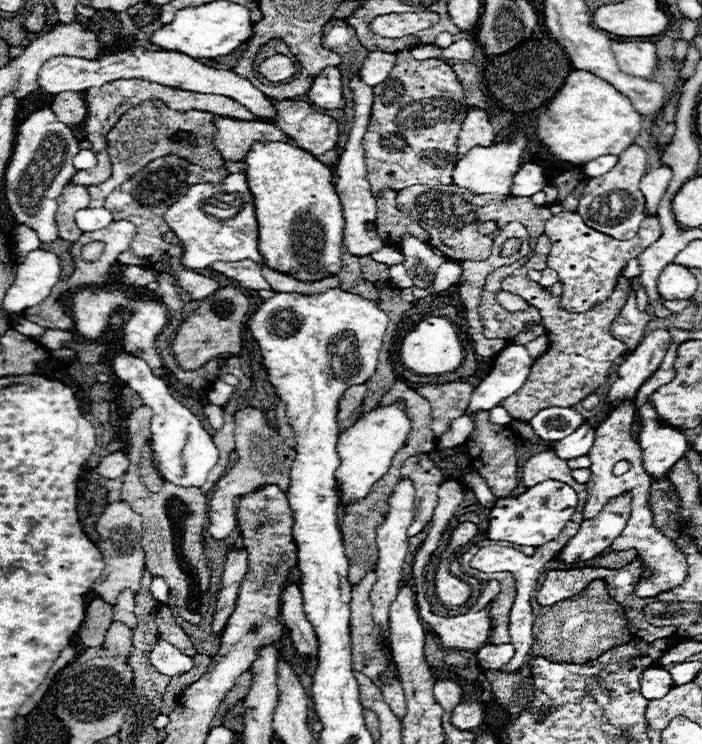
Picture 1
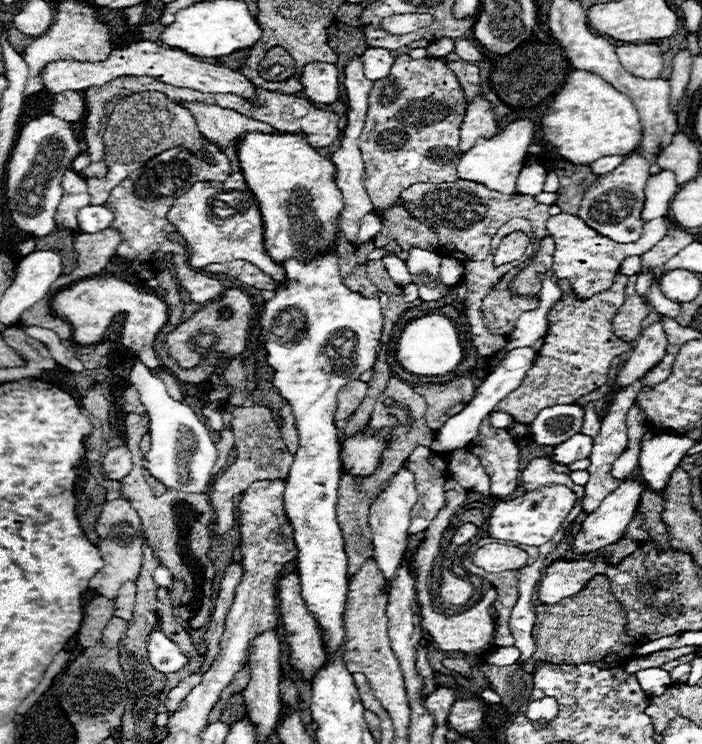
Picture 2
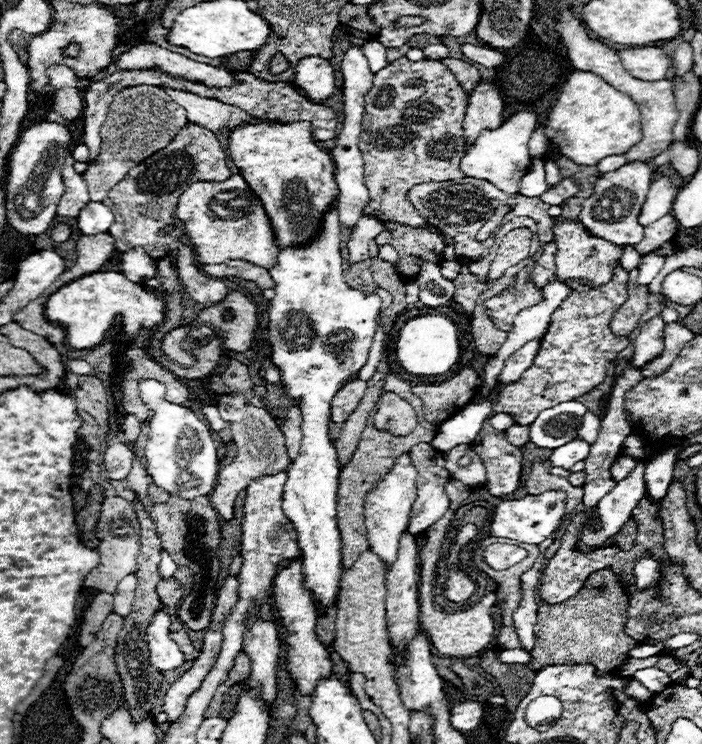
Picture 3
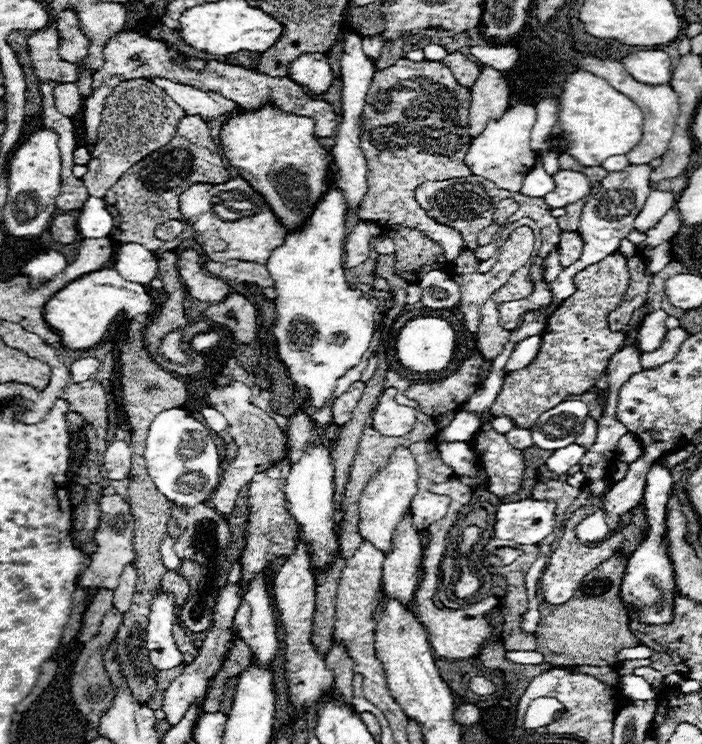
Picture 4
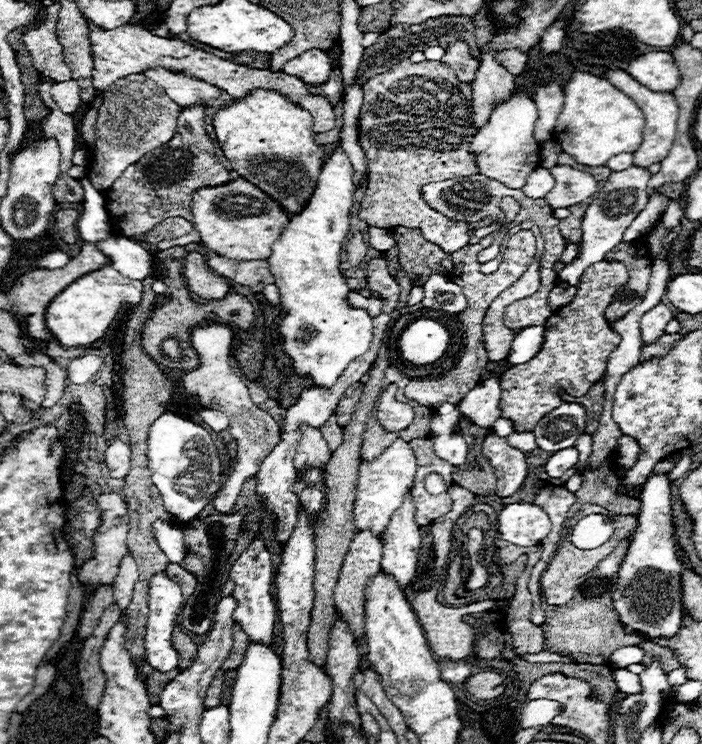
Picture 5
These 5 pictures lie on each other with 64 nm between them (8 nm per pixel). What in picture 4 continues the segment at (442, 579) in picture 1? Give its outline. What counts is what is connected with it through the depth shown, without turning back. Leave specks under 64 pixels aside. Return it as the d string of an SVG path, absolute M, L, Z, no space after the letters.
M466 570L466 576L458 576L452 590L458 598L466 598L466 596L472 596L480 586L482 586L480 576L474 570Z

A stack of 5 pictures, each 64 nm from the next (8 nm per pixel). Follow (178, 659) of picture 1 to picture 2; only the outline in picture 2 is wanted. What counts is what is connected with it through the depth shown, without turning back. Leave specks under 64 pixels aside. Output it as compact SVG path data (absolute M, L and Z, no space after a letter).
M158 622L156 628L150 632L150 638L148 638L150 664L162 674L170 674L170 672L184 668L188 664L188 658L180 652L180 648L160 628L162 626Z

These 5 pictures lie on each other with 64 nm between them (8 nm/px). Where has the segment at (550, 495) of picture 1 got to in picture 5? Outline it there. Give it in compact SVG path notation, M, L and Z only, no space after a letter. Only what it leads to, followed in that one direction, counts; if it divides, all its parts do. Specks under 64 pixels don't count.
M508 504L498 514L500 540L524 548L538 546L550 526L550 516L536 504Z

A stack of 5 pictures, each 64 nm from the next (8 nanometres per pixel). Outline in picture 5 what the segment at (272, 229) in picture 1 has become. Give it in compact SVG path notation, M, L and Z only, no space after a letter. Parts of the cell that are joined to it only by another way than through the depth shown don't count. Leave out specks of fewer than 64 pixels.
M256 88L246 98L222 106L216 112L212 126L224 156L242 178L278 200L290 214L304 208L324 164L324 150L314 140L316 134L308 110L290 102L278 90Z

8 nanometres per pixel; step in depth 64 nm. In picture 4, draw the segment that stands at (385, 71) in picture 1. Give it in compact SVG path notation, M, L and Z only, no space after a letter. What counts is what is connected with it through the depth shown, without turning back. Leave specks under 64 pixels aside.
M364 36L362 38L362 48L372 58L376 58L380 54L380 46L382 46L382 36Z

